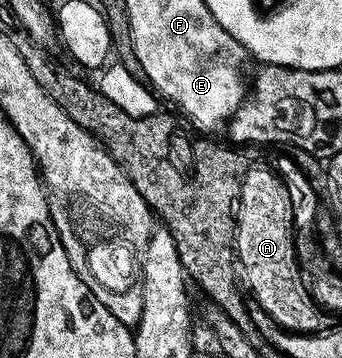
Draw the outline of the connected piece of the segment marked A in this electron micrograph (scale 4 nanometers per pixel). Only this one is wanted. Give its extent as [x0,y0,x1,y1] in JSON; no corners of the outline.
[236,167,322,334]

